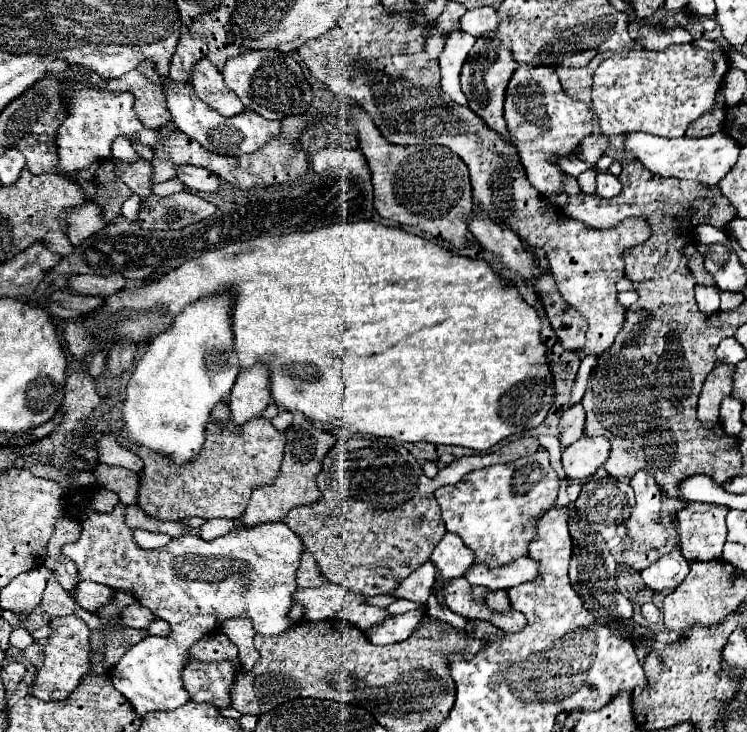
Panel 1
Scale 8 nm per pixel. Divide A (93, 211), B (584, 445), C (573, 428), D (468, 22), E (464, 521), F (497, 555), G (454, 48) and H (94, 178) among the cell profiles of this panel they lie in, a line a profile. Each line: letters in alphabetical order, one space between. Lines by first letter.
A
B
C
D
E F
G
H

